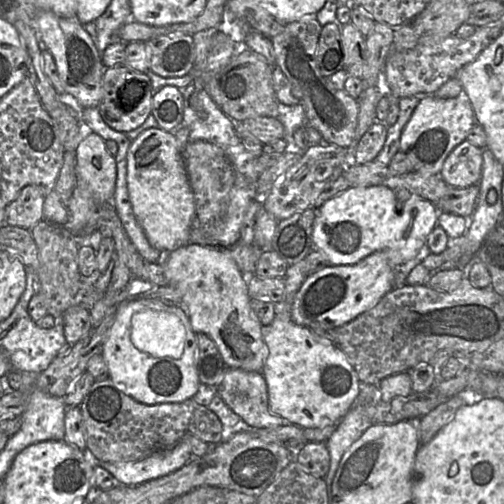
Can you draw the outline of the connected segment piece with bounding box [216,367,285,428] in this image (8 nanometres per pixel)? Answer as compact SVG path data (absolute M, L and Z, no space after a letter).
M226 368L223 380L216 386L216 393L243 421L255 428L274 428L283 424L283 419L273 413L268 404L268 390L262 372Z

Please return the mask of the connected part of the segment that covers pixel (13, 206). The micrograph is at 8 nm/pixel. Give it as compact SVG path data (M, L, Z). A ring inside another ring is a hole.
M36 185L23 187L5 211L5 224L30 230L43 219L43 203L45 195Z

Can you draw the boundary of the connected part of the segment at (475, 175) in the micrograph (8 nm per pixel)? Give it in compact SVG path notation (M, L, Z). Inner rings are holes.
M464 140L445 159L440 176L449 186L467 188L479 183L482 165L483 149Z

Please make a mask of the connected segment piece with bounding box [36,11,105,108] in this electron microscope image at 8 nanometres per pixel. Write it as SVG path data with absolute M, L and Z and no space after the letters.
M38 11L36 22L42 45L53 56L66 93L73 96L83 108L98 107L105 67L84 26L75 19L60 17L50 11Z

